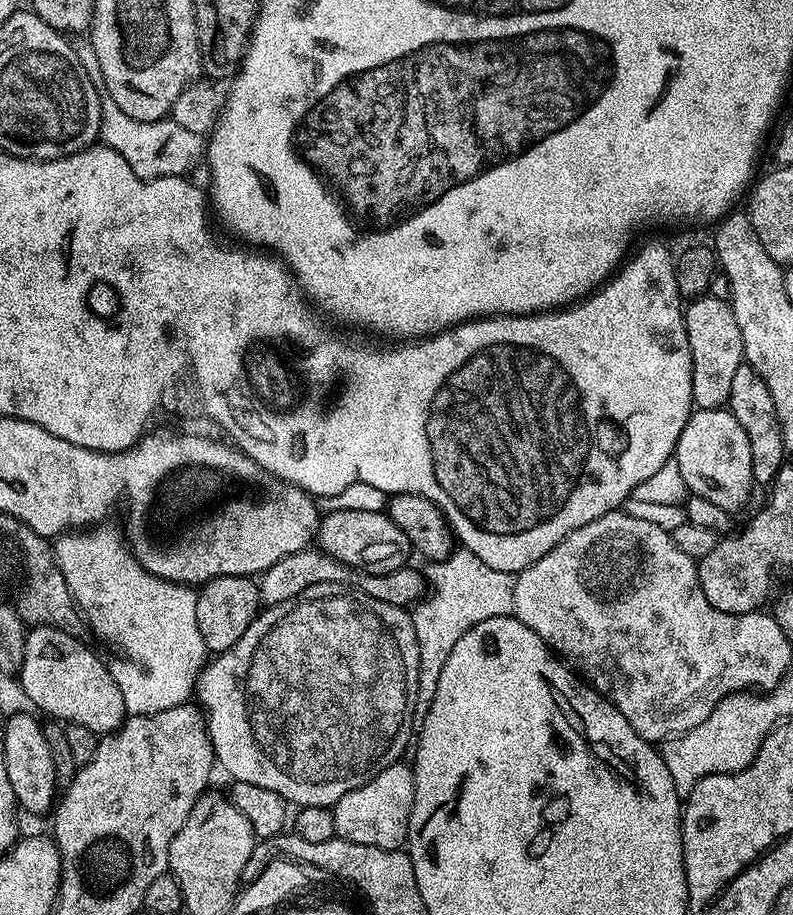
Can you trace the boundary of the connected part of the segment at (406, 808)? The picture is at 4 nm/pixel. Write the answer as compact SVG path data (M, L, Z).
M397 762L386 766L386 770L370 778L370 782L350 790L350 794L342 794L342 798L338 798L338 802L331 807L336 836L362 846L403 849L414 806L415 785L411 767L407 763Z

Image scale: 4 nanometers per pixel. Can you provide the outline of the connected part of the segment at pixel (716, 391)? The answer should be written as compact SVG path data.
M705 294L697 296L684 309L686 322L686 338L690 342L692 358L692 402L697 409L724 408L730 398L730 386L738 366L745 363L744 347L742 346L742 330L738 330L738 318L734 318L734 310L728 300Z

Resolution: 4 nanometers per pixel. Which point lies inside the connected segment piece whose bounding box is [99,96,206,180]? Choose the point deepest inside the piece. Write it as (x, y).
(163, 148)

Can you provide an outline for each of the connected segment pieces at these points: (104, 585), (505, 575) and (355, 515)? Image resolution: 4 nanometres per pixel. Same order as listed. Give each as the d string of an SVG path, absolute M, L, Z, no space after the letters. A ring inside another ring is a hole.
M104 527L65 534L51 545L52 558L68 587L72 603L86 624L92 627L93 634L120 648L121 654L128 659L111 661L110 664L114 682L118 682L118 690L122 690L124 711L128 716L157 714L179 704L187 704L193 695L200 669L210 656L208 647L202 642L202 630L198 630L197 589L152 576L128 551L121 533L119 536L114 529Z
M453 550L445 560L429 563L427 567L426 595L410 612L420 655L418 694L412 707L412 722L416 726L426 722L426 714L430 714L430 702L434 702L442 666L446 666L446 658L450 658L450 650L454 650L458 638L462 638L466 630L478 626L478 622L486 622L486 618L513 615L516 585L513 573L486 566L482 558L467 550Z
M370 510L329 511L320 521L318 548L353 570L364 568L360 570L379 570L381 573L405 567L412 552L412 544L406 534L394 526L388 515L383 511Z

